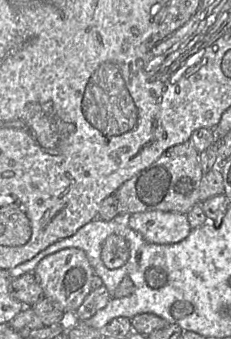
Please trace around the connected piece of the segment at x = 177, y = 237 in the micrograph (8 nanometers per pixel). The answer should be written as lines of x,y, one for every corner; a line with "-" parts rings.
152,210
122,217
131,229
153,244
178,243
192,230
186,214
179,212

